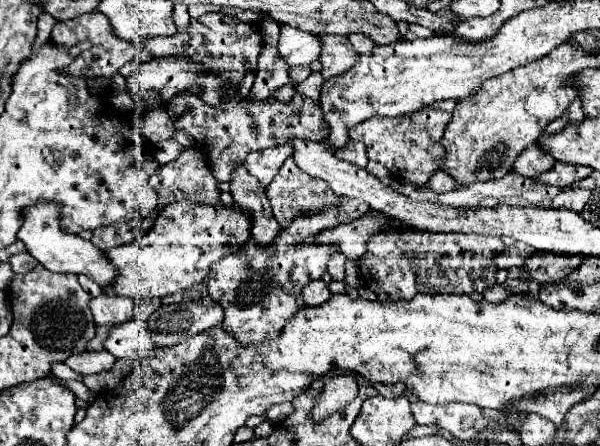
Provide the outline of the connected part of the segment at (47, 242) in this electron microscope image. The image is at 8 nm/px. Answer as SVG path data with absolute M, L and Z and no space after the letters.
M34 202L22 214L22 226L18 230L18 240L26 244L26 250L50 272L72 272L72 274L88 274L102 288L112 282L116 270L104 258L102 250L98 250L92 242L82 240L78 234L68 234L60 230L60 206L56 202Z

